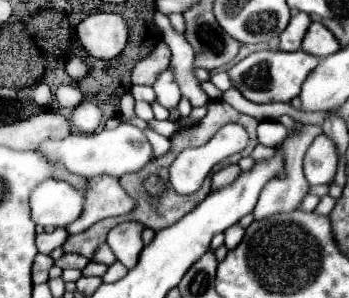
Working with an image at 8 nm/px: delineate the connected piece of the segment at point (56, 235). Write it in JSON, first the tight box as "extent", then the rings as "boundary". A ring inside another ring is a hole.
{"extent":[35,228,67,254],"boundary":[[[55,228],[55,230],[49,230],[49,232],[37,234],[35,244],[37,244],[37,250],[41,254],[51,254],[51,250],[59,248],[65,238],[67,238],[67,232],[63,228]]]}

